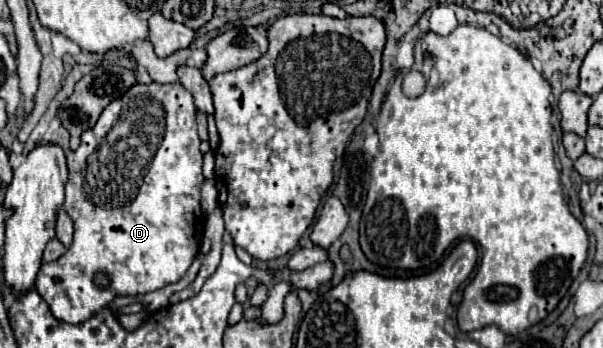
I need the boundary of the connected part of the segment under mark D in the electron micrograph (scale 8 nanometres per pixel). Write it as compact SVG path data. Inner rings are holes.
M151 82L151 84L133 84L123 96L119 96L117 100L113 100L99 116L97 124L89 130L85 130L81 134L81 144L77 150L71 150L69 148L69 132L61 126L53 132L51 144L63 148L65 152L65 158L67 158L67 170L69 170L69 178L67 178L67 184L65 184L65 202L63 202L63 210L69 214L71 222L73 222L73 244L71 248L67 248L67 252L55 260L55 262L47 262L41 266L39 274L37 274L37 292L39 296L49 304L49 310L51 314L57 318L57 320L63 320L67 324L81 324L85 320L89 320L93 314L97 314L99 310L103 310L107 304L113 302L115 296L137 296L137 294L147 294L147 292L153 292L153 290L159 290L167 284L173 284L173 282L179 282L185 272L189 270L191 262L195 260L197 252L199 252L199 246L201 246L201 238L203 238L203 230L205 230L205 212L199 204L201 200L201 186L203 186L203 172L201 172L201 166L203 166L203 154L199 150L199 136L197 136L197 108L193 104L193 96L191 92L183 86L183 84L159 84L159 82ZM101 270L101 272L107 272L111 276L111 286L101 290L99 286L95 286L93 282L93 276L95 272Z

